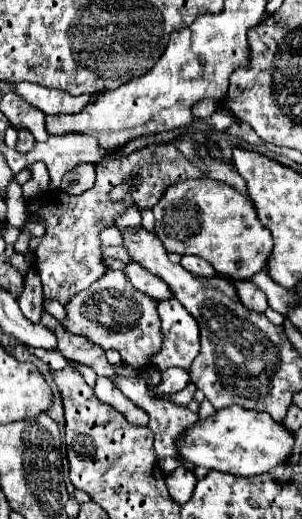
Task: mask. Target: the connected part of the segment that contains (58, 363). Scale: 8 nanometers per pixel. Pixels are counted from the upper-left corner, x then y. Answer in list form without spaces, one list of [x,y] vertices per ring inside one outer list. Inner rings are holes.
[[[29,349],[39,361],[43,361],[43,363],[47,363],[51,369],[63,369],[63,367],[75,367],[75,363],[73,361],[67,361],[61,353],[57,353],[57,351],[45,351],[45,349]]]

